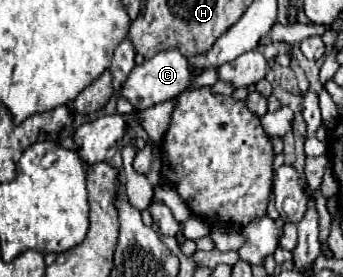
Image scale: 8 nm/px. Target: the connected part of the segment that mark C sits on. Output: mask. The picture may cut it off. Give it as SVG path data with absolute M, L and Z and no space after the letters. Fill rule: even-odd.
M165 50L165 52L159 52L153 58L145 60L141 66L135 66L131 70L131 74L127 76L127 80L123 82L119 94L125 100L129 100L135 108L145 110L145 108L161 104L169 98L179 96L191 84L191 80L193 80L193 74L187 64L187 58L179 50Z

